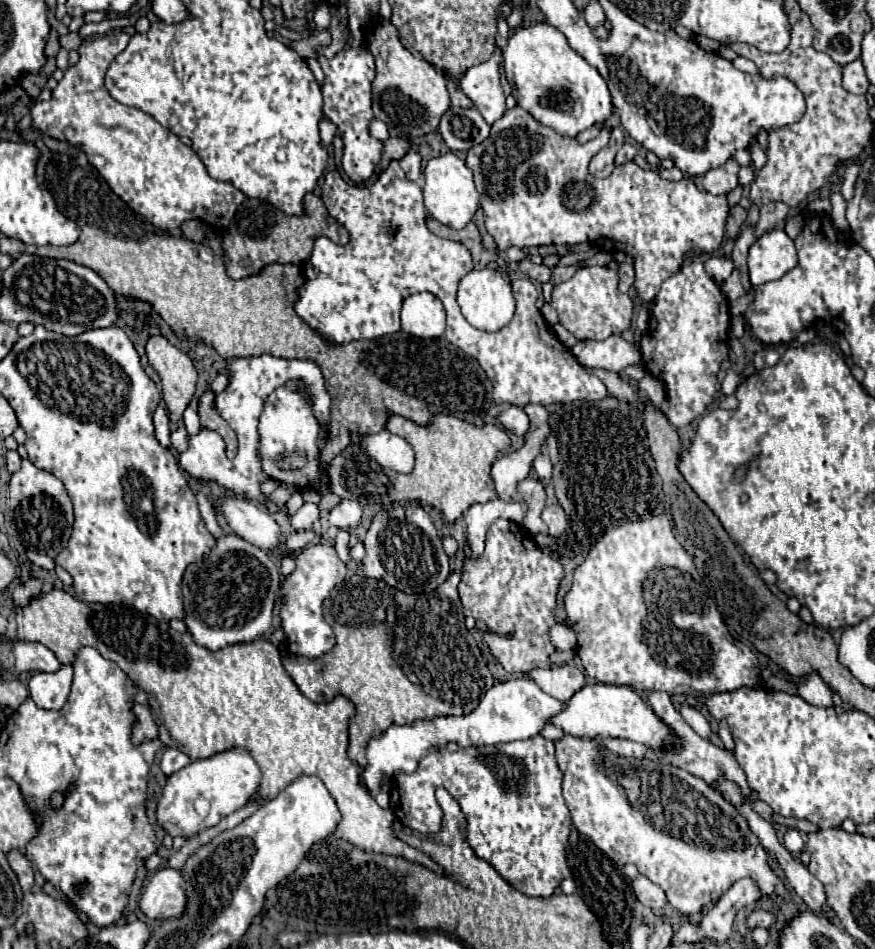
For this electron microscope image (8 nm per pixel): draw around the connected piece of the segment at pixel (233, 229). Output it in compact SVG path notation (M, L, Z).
M306 194L304 208L304 216L288 216L264 200L248 198L236 212L228 234L224 234L222 248L230 258L226 266L228 276L234 280L248 278L258 274L268 264L302 266L304 262L308 262L314 248L314 240L320 236L326 236L340 246L348 242L348 232L340 224L334 224L334 220L330 220L324 202L318 196Z

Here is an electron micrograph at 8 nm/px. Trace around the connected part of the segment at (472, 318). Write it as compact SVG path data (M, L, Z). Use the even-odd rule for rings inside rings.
M484 268L484 270L472 270L468 272L462 280L460 280L460 288L458 288L458 304L462 308L464 318L478 330L484 332L498 332L500 328L508 326L514 310L516 310L516 300L512 294L512 286L510 282L504 278L502 272L492 270L492 268Z

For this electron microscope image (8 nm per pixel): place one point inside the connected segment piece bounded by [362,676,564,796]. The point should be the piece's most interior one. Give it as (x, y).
(518, 709)

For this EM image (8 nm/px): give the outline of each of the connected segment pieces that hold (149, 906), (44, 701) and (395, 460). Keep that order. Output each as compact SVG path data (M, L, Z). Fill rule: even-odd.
M160 868L152 876L148 876L138 906L152 920L180 916L186 906L186 894L182 888L180 870Z
M62 666L54 674L34 674L28 688L34 704L42 710L60 710L70 694L72 666Z
M392 432L368 434L362 438L362 450L370 460L376 460L384 468L392 468L398 474L410 474L414 470L412 446Z

